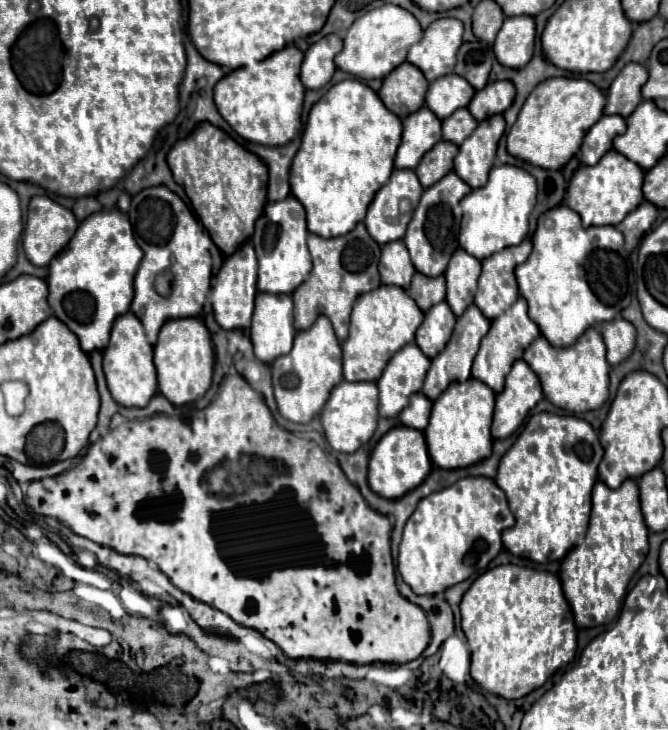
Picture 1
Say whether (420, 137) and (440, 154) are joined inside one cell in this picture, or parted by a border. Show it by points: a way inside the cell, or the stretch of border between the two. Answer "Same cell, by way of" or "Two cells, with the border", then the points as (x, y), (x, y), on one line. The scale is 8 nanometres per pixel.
Two cells, with the border (414, 170), (420, 163), (420, 160), (422, 160), (423, 155), (443, 139)

